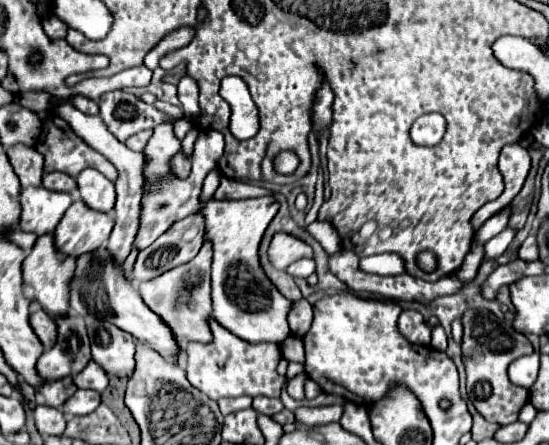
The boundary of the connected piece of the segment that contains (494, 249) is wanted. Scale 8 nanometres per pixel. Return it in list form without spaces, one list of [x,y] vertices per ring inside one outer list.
[[[507,227],[507,229],[501,231],[497,237],[493,237],[491,241],[487,241],[487,243],[485,243],[485,261],[497,259],[497,257],[509,247],[509,243],[513,241],[513,237],[515,237],[515,229]]]

